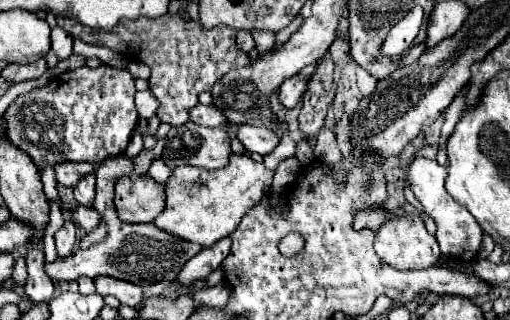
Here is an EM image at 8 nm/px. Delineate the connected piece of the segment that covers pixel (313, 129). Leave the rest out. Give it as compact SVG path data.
M324 57L316 71L310 77L308 91L302 99L302 113L300 113L300 131L308 139L316 139L318 131L324 127L326 111L332 105L336 95L334 85L334 61L330 57Z

